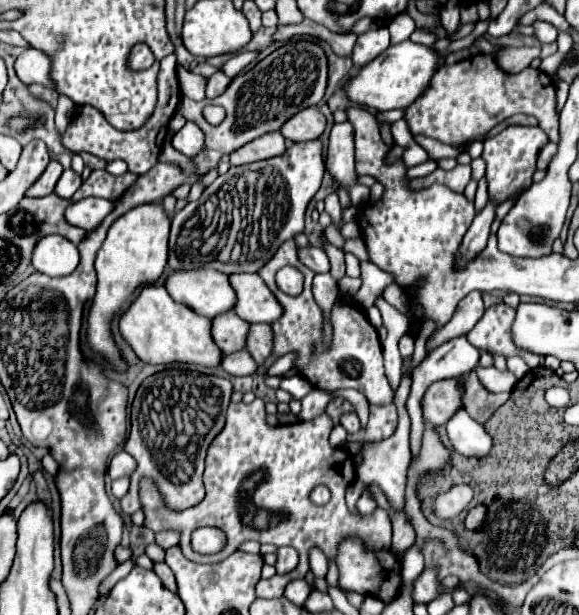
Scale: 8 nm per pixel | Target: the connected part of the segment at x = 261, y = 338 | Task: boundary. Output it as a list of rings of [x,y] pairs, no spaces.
[[[251,324],[247,350],[257,364],[263,364],[271,356],[271,352],[273,352],[273,330],[269,324]]]

